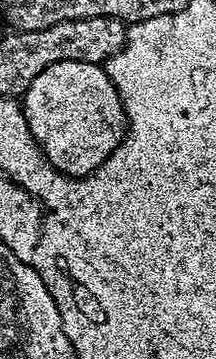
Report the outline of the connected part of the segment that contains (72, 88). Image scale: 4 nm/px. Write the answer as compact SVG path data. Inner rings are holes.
M61 61L44 67L37 78L27 87L21 97L21 115L23 119L31 117L27 123L28 130L47 157L48 164L56 173L67 175L67 178L87 176L105 162L105 158L116 155L111 144L49 144L41 143L44 136L47 140L120 140L124 137L119 132L107 132L107 116L119 112L122 103L110 77L98 63L89 61ZM47 104L46 107L40 107ZM59 104L59 108L55 108Z

